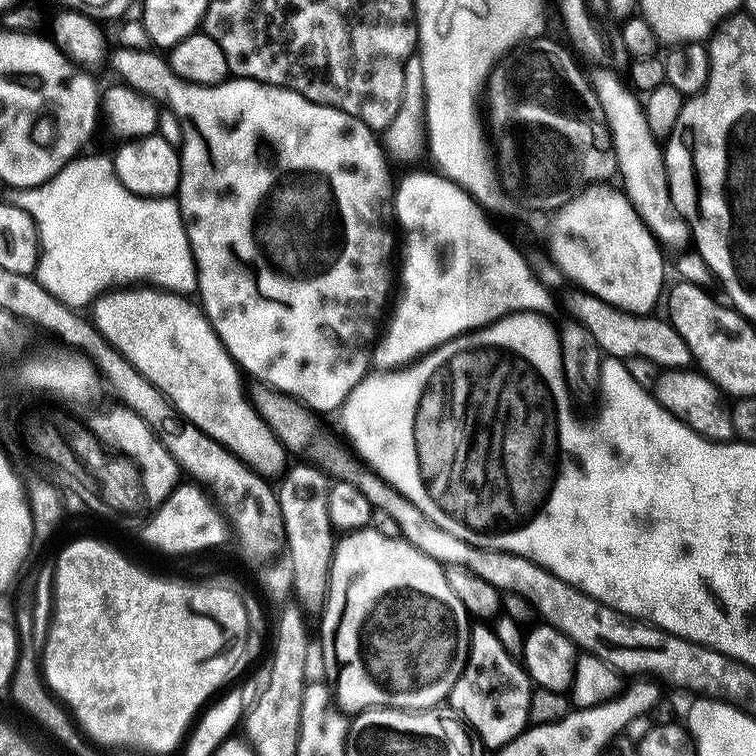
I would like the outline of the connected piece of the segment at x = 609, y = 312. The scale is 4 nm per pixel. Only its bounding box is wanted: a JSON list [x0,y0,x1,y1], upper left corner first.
[568,290,693,370]

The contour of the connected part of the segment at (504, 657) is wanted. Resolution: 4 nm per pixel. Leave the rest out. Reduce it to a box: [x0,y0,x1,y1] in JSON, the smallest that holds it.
[447,623,533,750]

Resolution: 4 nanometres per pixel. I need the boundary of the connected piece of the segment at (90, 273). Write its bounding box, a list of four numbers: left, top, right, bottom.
[14,154,196,310]

